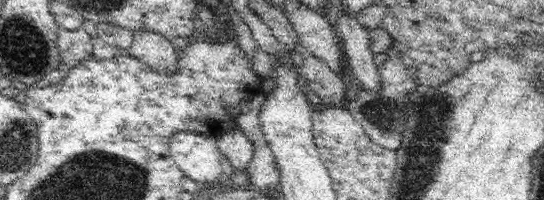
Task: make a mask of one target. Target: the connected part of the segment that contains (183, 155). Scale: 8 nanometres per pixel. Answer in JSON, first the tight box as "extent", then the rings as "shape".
{"extent":[169,133,223,183],"shape":[[[181,133],[181,135],[173,135],[169,149],[184,177],[189,177],[197,183],[222,181],[223,165],[216,139]]]}

